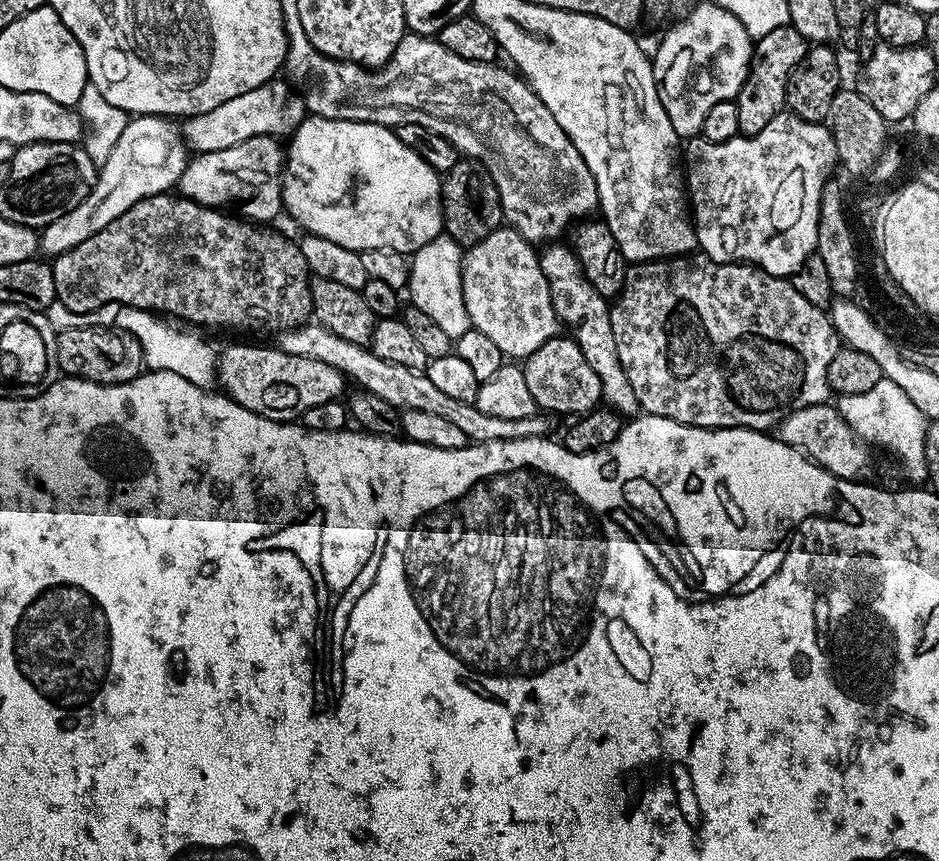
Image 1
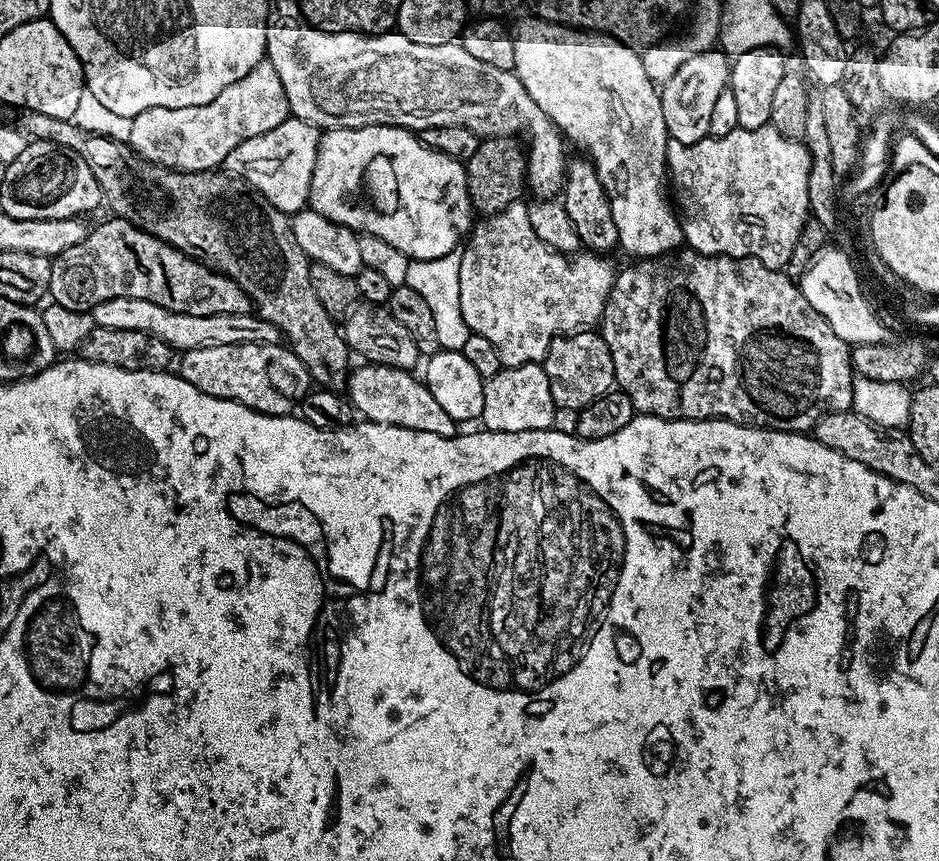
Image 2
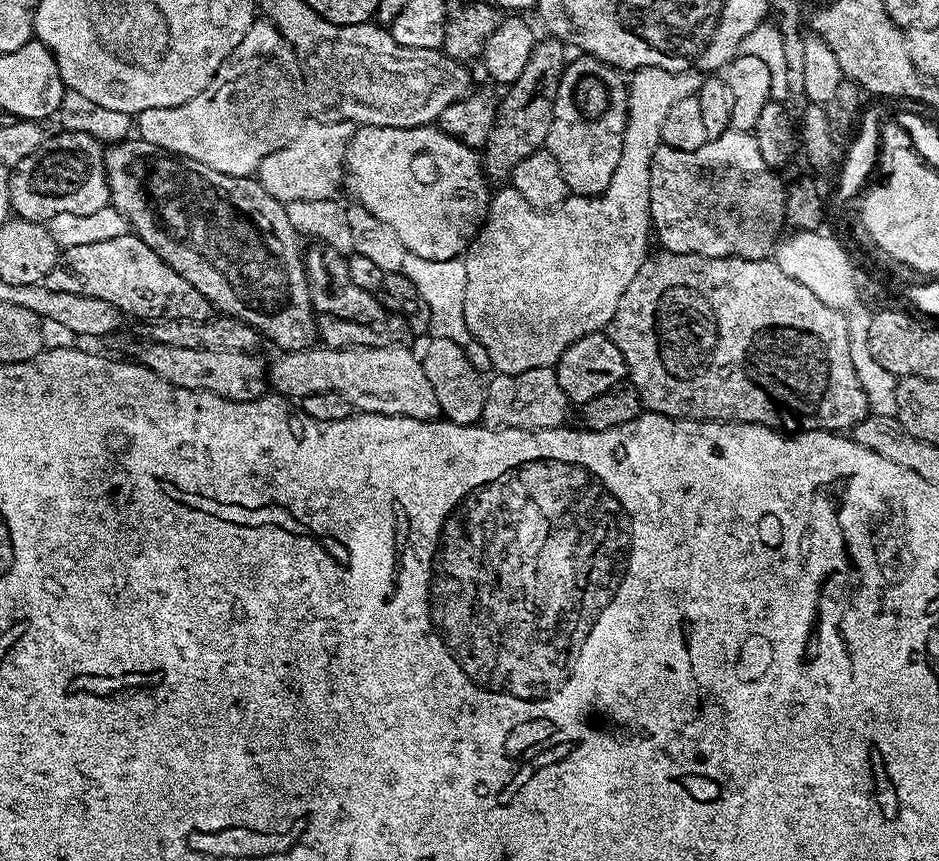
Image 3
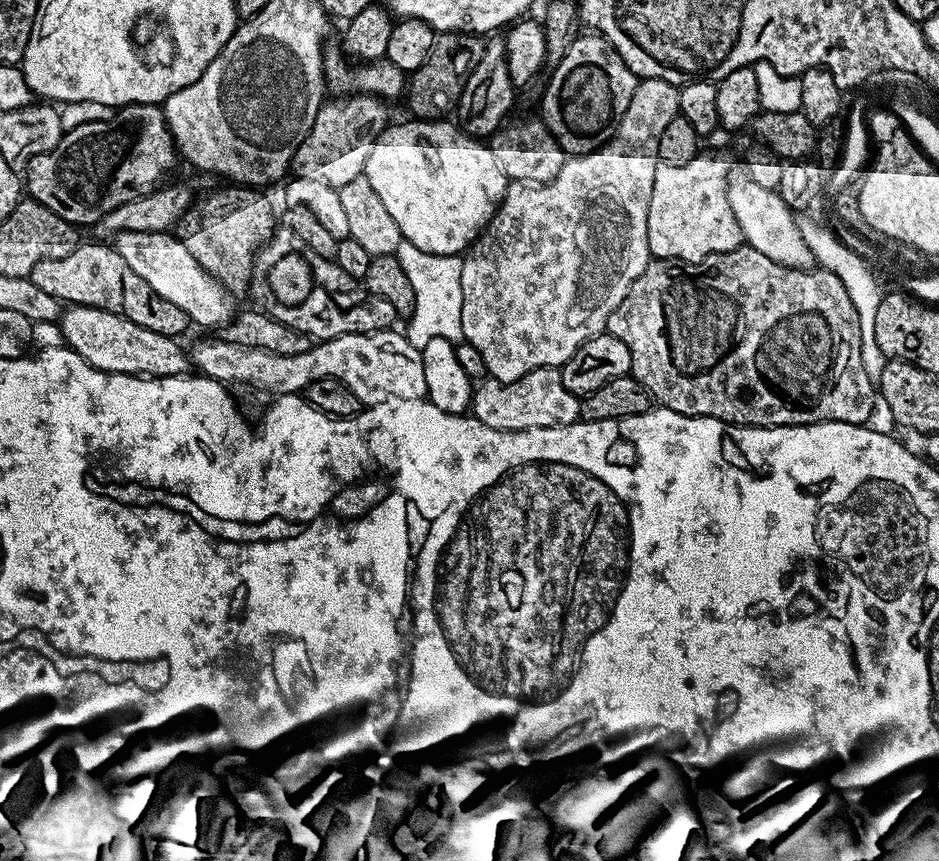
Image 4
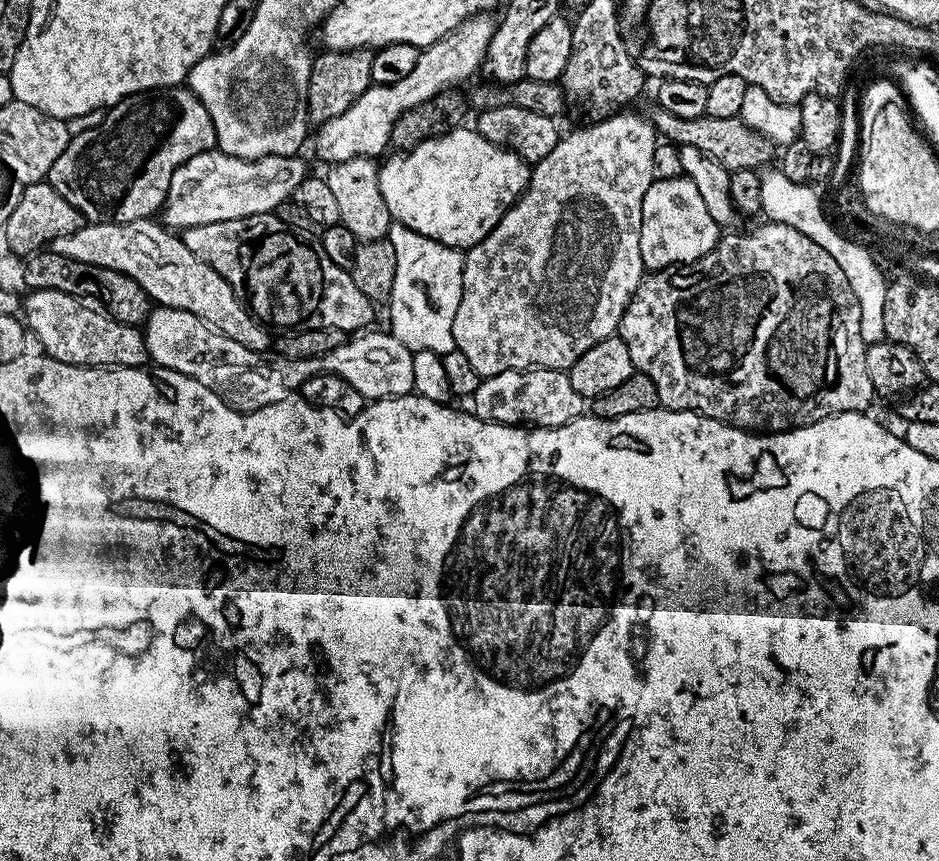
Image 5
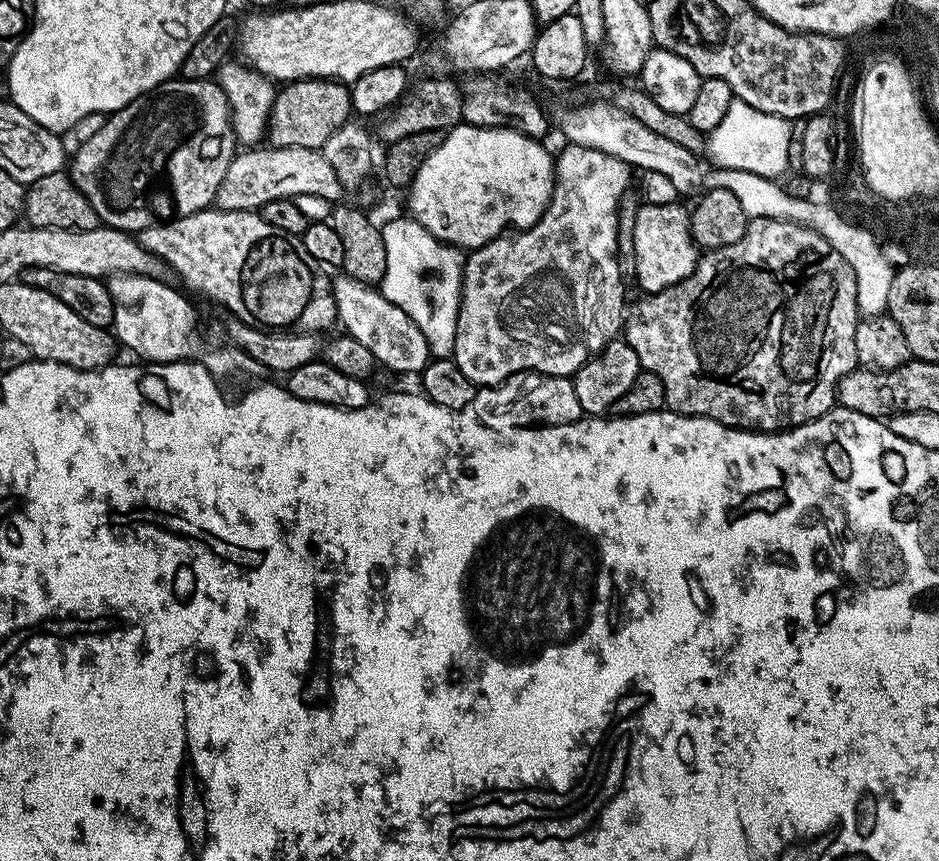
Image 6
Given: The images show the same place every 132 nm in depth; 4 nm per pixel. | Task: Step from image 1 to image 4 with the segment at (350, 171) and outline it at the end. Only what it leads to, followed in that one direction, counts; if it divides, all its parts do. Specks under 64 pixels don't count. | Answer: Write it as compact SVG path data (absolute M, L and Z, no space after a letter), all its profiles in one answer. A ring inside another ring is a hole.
M408 118L405 124L389 123L374 142L370 158L366 158L364 176L374 186L378 198L382 198L390 218L398 222L401 237L407 243L418 246L439 256L460 256L476 237L488 227L492 215L504 200L510 181L498 162L491 147L461 130L455 123L443 124L443 119L422 120Z

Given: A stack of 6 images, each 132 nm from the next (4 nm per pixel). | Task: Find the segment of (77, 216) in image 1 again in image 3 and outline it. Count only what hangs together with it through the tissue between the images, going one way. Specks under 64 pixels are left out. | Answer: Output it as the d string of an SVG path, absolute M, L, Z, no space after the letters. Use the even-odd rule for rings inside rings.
M260 18L252 23L250 30L246 30L242 42L238 42L238 46L232 51L231 56L228 57L228 61L217 70L216 77L208 83L206 90L202 90L202 94L190 98L190 102L182 102L182 106L174 106L173 108L151 108L150 110L139 113L138 136L139 139L150 142L151 144L157 144L162 150L173 152L176 156L185 156L194 162L202 162L214 170L222 170L222 174L252 176L253 173L259 169L260 164L265 158L270 154L274 154L274 150L282 150L286 146L290 146L290 142L294 142L294 138L298 138L298 134L302 130L302 126L305 122L306 93L304 90L304 75L300 69L300 63L296 57L296 51L292 49L290 42L286 42L286 38L280 33L280 31L272 25L271 20Z

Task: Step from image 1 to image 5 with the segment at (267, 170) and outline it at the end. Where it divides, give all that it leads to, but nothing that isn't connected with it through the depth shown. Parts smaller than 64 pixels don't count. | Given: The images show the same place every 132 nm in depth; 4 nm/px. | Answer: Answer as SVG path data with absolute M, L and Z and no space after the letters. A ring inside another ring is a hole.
M488 14L470 17L456 31L423 49L414 70L410 70L402 82L373 84L364 91L362 98L358 98L358 102L354 102L354 106L350 106L350 110L342 110L338 118L330 118L319 125L314 132L317 158L331 166L350 158L383 157L384 147L387 149L392 143L394 122L398 122L403 112L434 98L439 92L455 89L463 80L481 71L486 46L490 46L490 38L496 29L496 20L490 17Z

